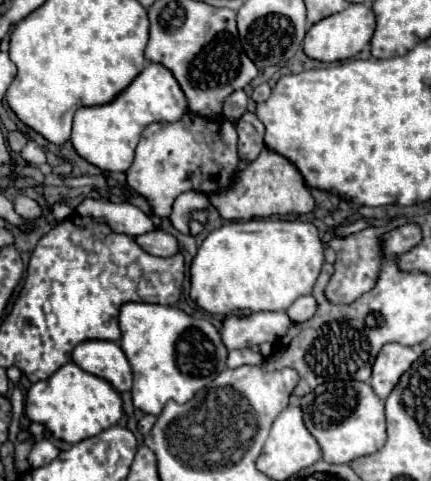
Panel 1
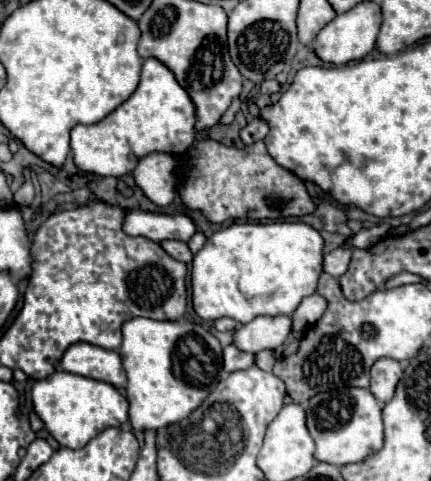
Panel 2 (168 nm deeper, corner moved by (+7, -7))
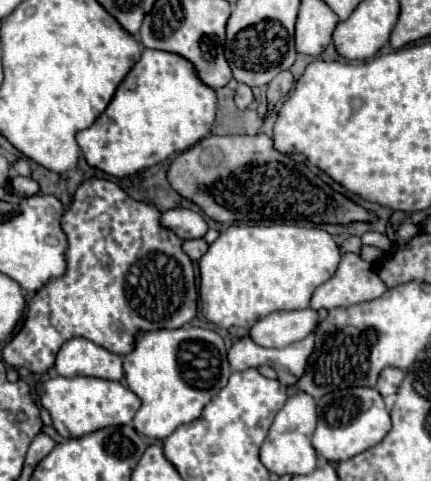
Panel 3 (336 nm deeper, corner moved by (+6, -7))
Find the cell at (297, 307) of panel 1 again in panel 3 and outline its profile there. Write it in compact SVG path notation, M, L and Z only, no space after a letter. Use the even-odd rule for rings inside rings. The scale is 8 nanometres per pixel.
M347 253L341 257L337 273L315 289L311 297L311 309L333 309L349 307L361 301L371 301L381 297L387 285L377 277L371 263L361 261L359 255Z

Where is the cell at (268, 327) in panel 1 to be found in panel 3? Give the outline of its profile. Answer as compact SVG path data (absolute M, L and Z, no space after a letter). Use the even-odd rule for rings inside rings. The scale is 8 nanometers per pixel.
M275 311L259 319L251 329L249 337L261 347L285 347L305 335L313 333L317 327L317 311Z

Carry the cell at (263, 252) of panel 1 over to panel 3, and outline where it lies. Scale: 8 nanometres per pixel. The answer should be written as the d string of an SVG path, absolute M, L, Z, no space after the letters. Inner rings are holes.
M231 225L225 229L215 243L209 245L207 253L199 261L201 273L201 311L217 327L245 327L249 329L257 319L273 311L295 311L307 309L311 293L325 283L341 261L341 253L333 237L319 227L299 227L299 225Z

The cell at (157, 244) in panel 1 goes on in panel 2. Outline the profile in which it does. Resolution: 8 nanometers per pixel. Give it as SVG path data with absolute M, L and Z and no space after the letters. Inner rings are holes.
M162 241L160 243L164 249L166 249L166 253L170 255L170 257L174 257L174 259L178 259L178 261L184 261L184 263L188 263L188 261L192 261L192 251L188 249L188 243L184 243L184 241Z

